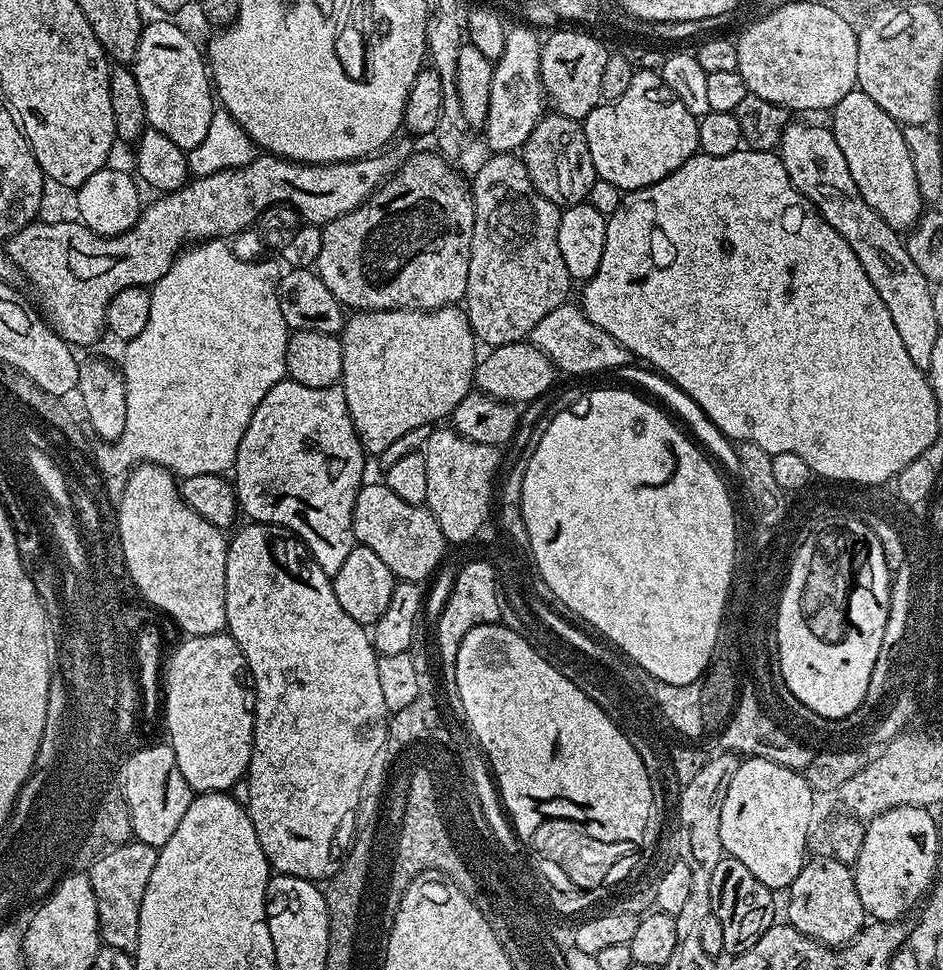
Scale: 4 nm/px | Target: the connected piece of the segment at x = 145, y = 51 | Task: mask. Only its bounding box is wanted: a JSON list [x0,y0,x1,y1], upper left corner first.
[131,20,214,148]

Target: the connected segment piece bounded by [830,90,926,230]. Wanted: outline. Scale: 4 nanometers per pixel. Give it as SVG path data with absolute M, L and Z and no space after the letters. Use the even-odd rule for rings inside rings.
M859 90L846 94L846 98L831 109L830 116L832 133L846 158L846 166L850 166L850 178L854 178L858 194L866 198L866 206L874 209L891 228L911 228L925 211L926 202L920 197L905 129L874 102L870 94Z

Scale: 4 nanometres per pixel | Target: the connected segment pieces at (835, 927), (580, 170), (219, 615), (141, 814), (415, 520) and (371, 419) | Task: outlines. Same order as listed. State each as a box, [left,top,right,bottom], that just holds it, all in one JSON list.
[[786,854,866,948],[522,111,598,206],[118,463,228,636],[124,742,193,849],[352,482,446,582],[338,306,478,454]]

